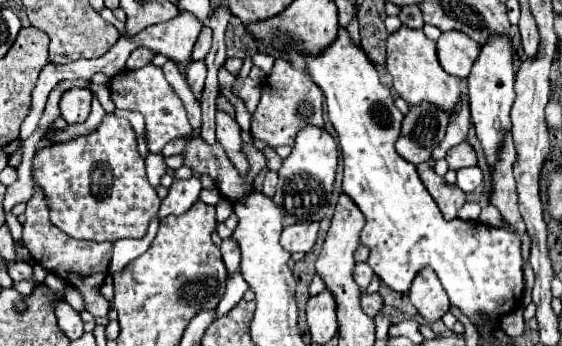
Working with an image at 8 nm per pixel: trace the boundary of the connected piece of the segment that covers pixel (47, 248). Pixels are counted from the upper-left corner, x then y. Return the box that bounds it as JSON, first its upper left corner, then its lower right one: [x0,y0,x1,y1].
[22,178,114,318]

